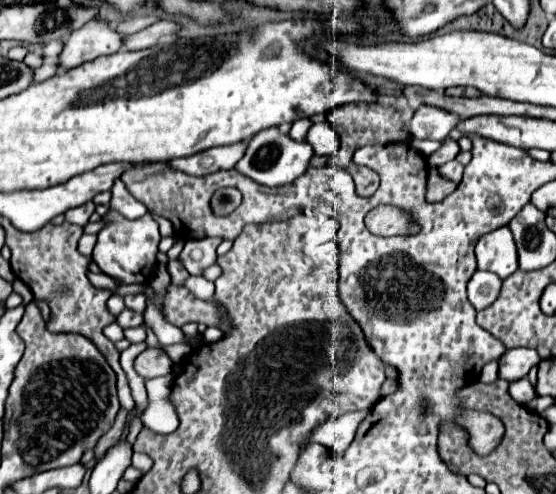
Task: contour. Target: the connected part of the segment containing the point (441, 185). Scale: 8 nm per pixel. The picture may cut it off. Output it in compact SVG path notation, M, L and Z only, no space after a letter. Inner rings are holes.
M430 167L425 199L429 203L440 202L456 189L456 185L448 179L444 179L438 171L438 167Z

